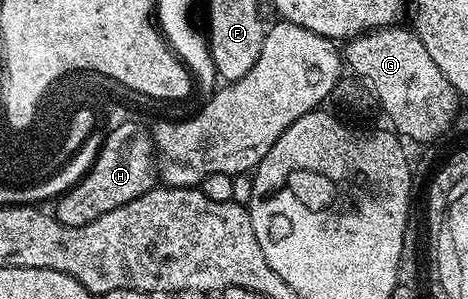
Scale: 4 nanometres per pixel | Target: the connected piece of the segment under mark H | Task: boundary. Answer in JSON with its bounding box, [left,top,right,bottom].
[54,122,158,227]

